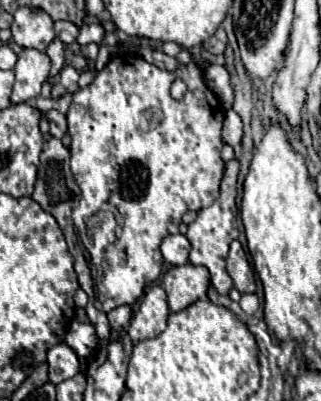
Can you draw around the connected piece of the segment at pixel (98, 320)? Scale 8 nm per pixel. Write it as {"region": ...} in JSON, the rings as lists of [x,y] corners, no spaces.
{"region":[[[48,139],[42,147],[42,153],[40,153],[40,169],[38,169],[38,179],[36,179],[36,187],[34,187],[34,193],[32,193],[32,199],[36,203],[40,203],[40,207],[44,207],[44,211],[48,211],[50,215],[54,215],[54,219],[58,221],[58,225],[62,227],[64,235],[66,235],[66,241],[68,241],[68,247],[70,247],[70,253],[74,255],[76,263],[74,263],[74,271],[78,275],[78,283],[80,287],[86,291],[88,295],[88,305],[86,305],[86,313],[88,313],[88,319],[90,323],[96,327],[96,335],[100,339],[106,339],[108,333],[110,333],[110,325],[108,325],[108,319],[104,313],[96,311],[94,309],[94,285],[92,285],[92,275],[90,275],[90,269],[88,269],[88,263],[86,259],[82,257],[82,251],[78,249],[78,241],[76,241],[76,233],[74,233],[74,227],[72,227],[72,219],[70,219],[70,213],[72,209],[76,207],[76,203],[80,201],[80,187],[76,185],[76,179],[70,171],[70,163],[68,163],[68,155],[70,151],[62,145],[60,139]]]}

